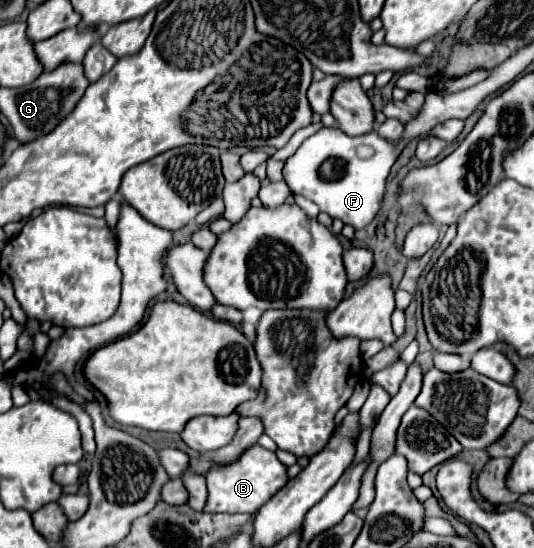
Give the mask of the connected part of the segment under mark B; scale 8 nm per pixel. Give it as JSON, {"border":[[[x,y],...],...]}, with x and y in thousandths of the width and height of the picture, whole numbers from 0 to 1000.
{"border":[[[476,812],[442,841],[442,849],[431,849],[431,856],[397,856],[386,870],[390,881],[390,922],[382,932],[390,936],[464,936],[476,940],[494,918],[502,918],[536,881],[539,881],[539,852],[521,841],[517,827]]]}

